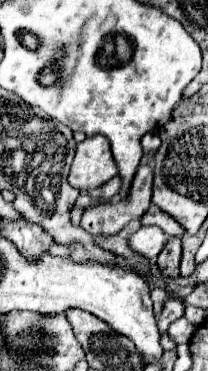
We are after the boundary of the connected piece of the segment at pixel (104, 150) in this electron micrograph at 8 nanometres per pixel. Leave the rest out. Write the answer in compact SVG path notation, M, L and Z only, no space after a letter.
M92 136L78 144L68 182L78 190L92 190L118 174L106 136Z

